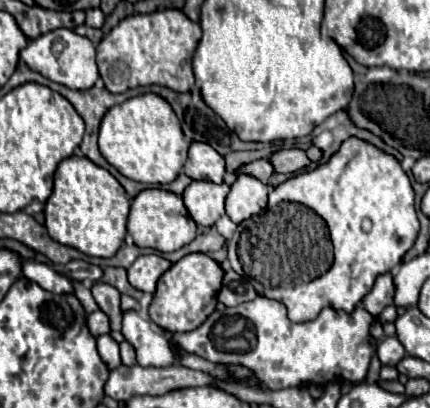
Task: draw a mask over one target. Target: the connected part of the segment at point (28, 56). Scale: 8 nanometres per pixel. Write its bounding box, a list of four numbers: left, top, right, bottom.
[20,28,98,90]

